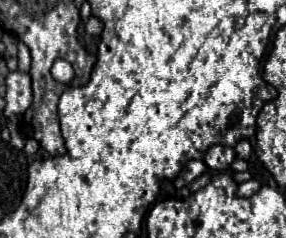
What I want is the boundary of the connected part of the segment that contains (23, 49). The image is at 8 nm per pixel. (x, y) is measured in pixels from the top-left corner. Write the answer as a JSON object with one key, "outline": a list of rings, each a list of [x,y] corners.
{"outline":[[[18,43],[18,69],[20,71],[30,69],[30,49],[24,43]]]}

